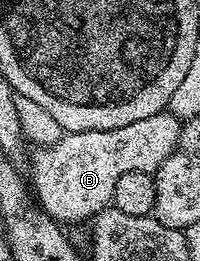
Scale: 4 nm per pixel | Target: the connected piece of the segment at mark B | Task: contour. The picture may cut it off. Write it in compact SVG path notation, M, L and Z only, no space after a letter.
M166 111L139 119L139 123L131 123L127 127L65 133L53 145L34 148L31 153L31 187L36 204L58 223L88 222L99 211L110 208L115 182L127 175L127 171L156 173L163 159L167 159L177 146L181 126L182 122L172 112Z

